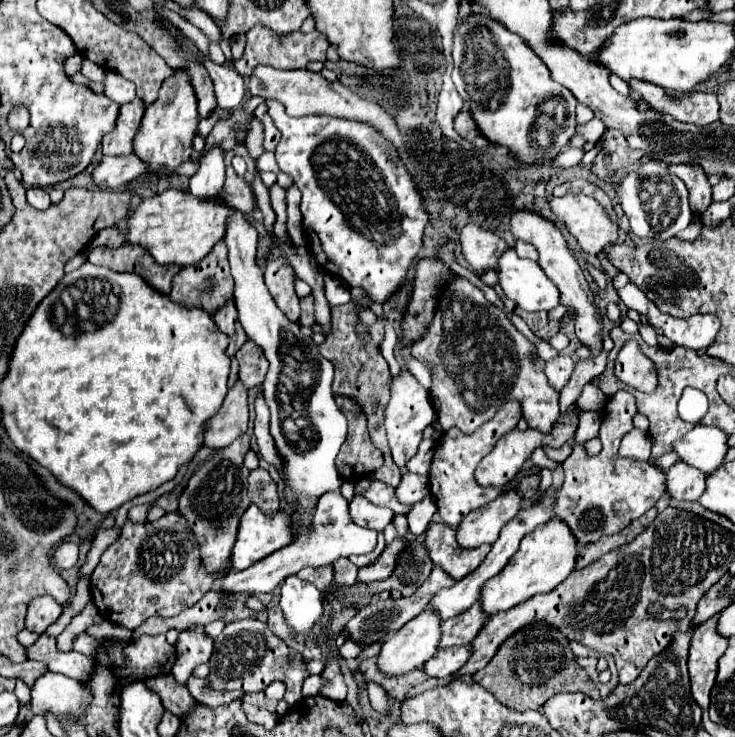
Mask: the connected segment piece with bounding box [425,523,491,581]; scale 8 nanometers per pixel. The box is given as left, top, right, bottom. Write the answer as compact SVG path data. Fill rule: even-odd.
M429 523L425 529L425 543L433 563L443 567L453 579L463 579L475 571L491 551L491 545L479 545L477 549L463 549L455 537L455 529L445 523Z

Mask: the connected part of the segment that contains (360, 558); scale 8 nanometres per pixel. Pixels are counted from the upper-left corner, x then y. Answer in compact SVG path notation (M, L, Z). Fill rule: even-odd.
M375 549L375 551L367 553L367 555L353 555L353 557L349 557L349 561L351 561L351 563L355 563L355 565L361 569L361 567L367 567L367 565L371 565L371 561L375 563L379 555L381 555L381 551L379 551L379 549Z

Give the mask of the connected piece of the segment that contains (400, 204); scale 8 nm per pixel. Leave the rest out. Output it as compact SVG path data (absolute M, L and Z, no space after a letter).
M267 99L267 107L271 119L281 131L281 141L275 149L277 165L283 173L293 177L293 183L303 193L303 227L309 235L315 261L329 275L341 277L349 287L363 287L377 303L387 301L405 279L407 269L421 247L423 229L429 219L423 209L423 199L403 163L401 175L397 175L397 149L369 123L331 115L291 117L285 113L283 103L277 103L275 99Z

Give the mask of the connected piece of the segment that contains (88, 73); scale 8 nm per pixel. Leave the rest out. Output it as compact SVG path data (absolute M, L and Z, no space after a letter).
M83 59L83 65L81 65L81 73L89 79L89 81L103 81L103 69L99 67L99 65L95 65L95 63L91 63L89 59Z

